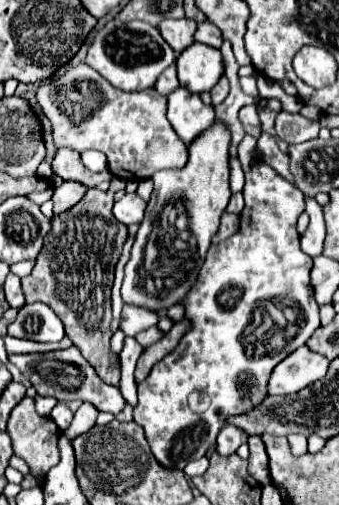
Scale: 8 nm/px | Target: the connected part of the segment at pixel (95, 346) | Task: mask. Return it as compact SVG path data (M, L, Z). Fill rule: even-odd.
M114 178L110 190L102 192L90 188L72 210L52 218L52 230L46 234L46 242L36 258L36 266L26 278L22 278L26 304L48 304L64 322L66 336L90 362L96 374L112 386L120 386L120 362L114 354L110 354L110 288L114 280L114 266L128 238L126 226L112 216L114 192L120 190L116 188L118 182L120 188L124 188L124 182Z

